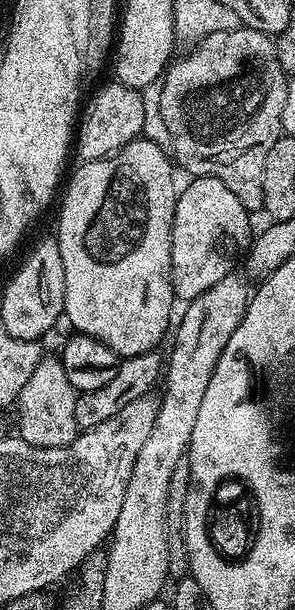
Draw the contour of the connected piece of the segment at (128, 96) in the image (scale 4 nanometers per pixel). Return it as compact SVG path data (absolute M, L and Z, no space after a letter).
M110 80L110 85L105 85L93 97L93 102L89 106L84 106L83 112L79 117L79 124L75 129L75 153L81 156L82 162L86 161L102 161L104 157L111 157L114 153L118 153L124 145L138 140L143 133L143 99L138 90L125 86L120 81Z

